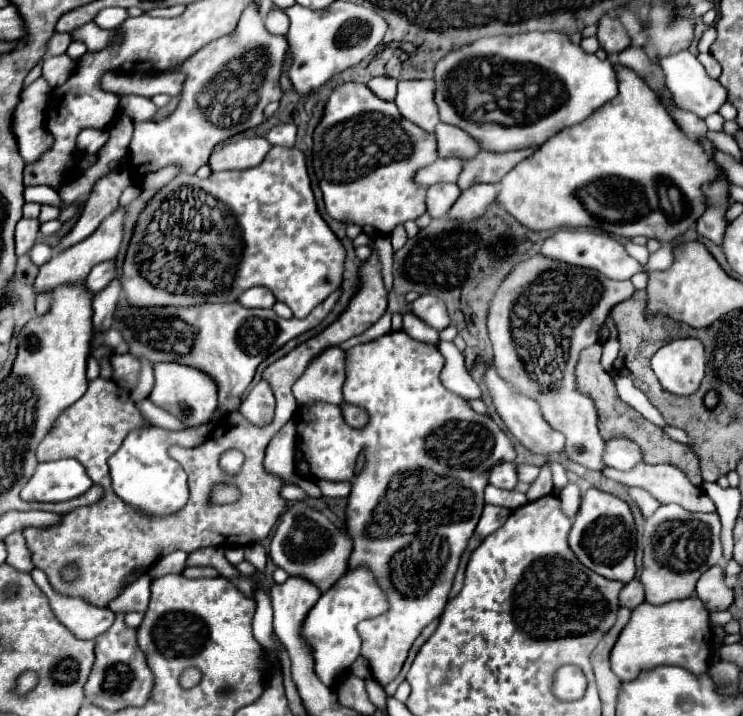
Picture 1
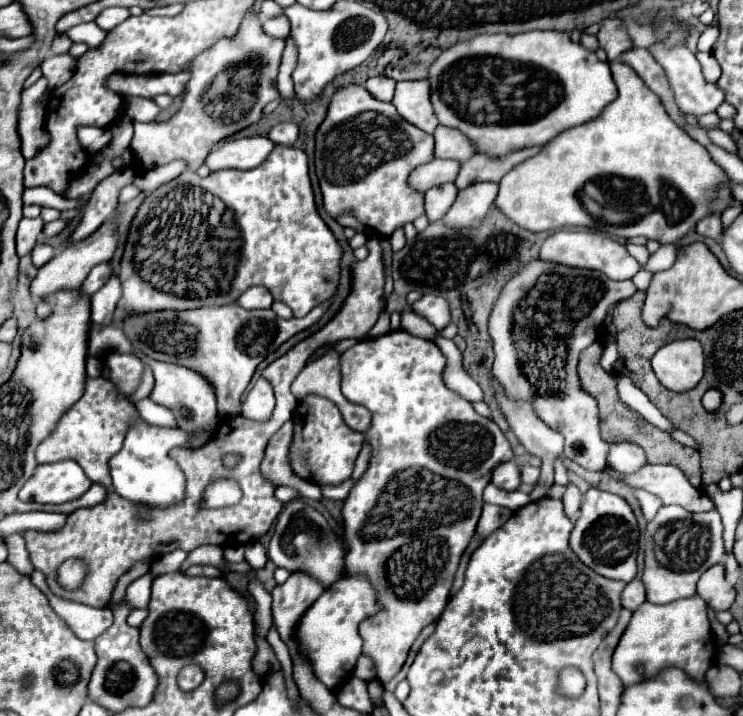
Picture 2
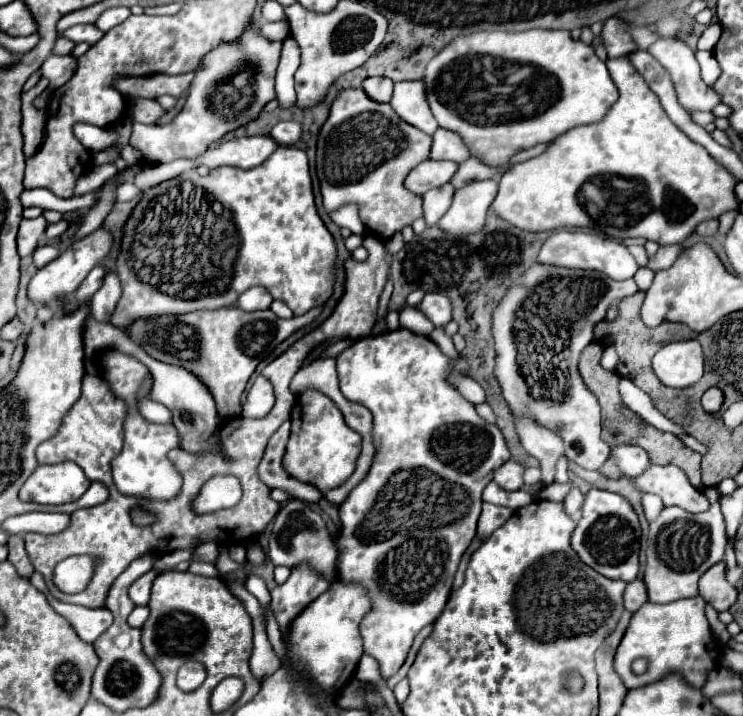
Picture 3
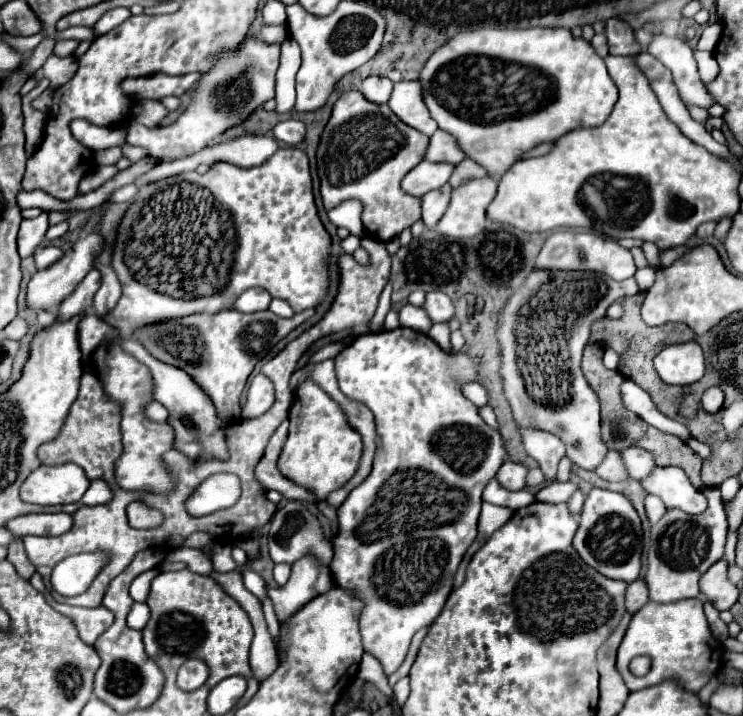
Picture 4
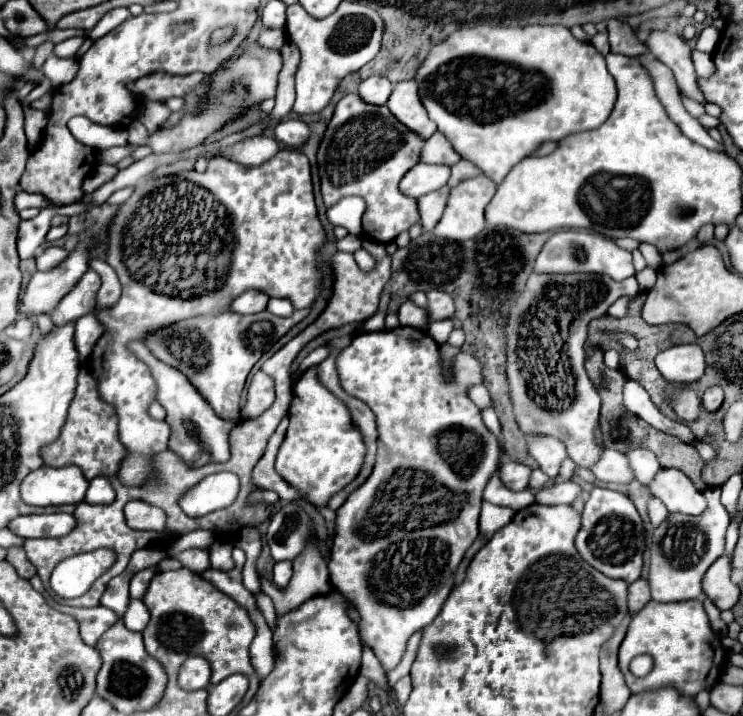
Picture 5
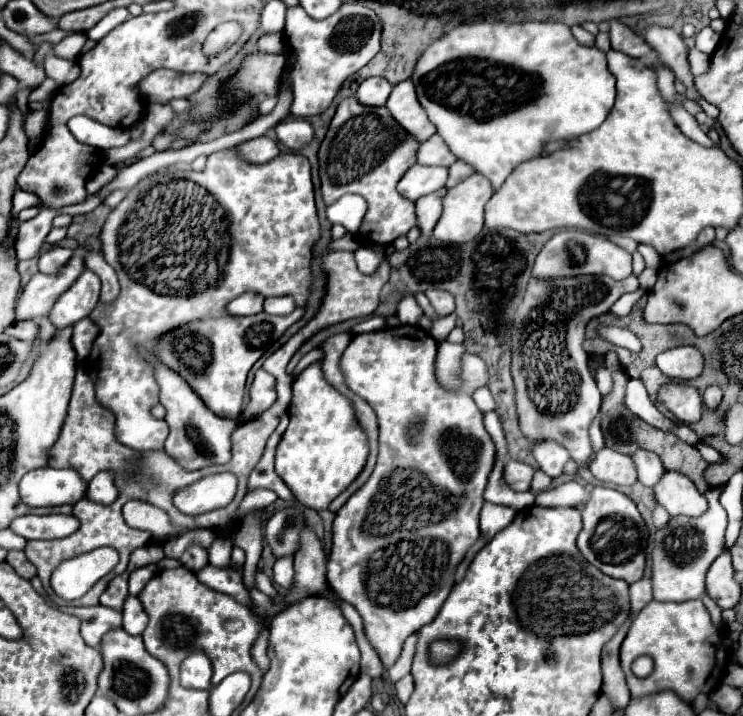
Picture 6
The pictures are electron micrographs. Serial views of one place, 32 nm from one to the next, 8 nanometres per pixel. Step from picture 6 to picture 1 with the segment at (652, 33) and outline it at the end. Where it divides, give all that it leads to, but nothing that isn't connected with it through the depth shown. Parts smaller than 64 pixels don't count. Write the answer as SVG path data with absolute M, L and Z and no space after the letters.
M680 50L676 54L668 54L660 58L660 66L666 74L666 84L670 88L670 92L674 94L674 102L682 108L682 110L690 110L696 116L704 118L708 114L718 112L718 108L726 102L726 90L720 86L718 80L708 78L708 74L704 72L702 64L696 60L694 54L690 54L688 50Z

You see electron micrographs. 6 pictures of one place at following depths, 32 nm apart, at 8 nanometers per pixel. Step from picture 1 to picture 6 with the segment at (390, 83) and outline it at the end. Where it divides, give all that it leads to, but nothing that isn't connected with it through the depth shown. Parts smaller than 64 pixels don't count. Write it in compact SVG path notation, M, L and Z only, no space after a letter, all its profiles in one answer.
M368 78L358 86L356 98L364 106L384 106L390 96L390 90L392 86L390 82L386 82L386 78Z

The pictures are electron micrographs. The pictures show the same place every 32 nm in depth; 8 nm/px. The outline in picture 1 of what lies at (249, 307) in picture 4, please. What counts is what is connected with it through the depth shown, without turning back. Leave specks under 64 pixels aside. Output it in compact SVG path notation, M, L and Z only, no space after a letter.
M256 286L256 288L248 288L242 294L242 298L238 298L238 302L246 308L272 308L276 300L270 290L266 290L264 286Z

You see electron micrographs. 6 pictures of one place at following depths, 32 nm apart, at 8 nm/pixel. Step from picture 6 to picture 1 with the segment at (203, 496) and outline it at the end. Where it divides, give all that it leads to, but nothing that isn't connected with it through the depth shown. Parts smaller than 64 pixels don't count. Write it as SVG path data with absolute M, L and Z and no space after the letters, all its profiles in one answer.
M220 484L220 486L216 486L212 492L210 492L210 504L218 504L218 506L222 506L222 504L232 504L232 502L236 502L238 500L238 490L236 490L236 486L232 486L232 484Z

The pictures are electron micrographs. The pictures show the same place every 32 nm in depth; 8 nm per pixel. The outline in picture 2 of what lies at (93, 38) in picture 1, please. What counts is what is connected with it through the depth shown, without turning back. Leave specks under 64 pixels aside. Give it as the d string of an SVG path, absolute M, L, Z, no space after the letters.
M88 22L88 24L78 24L74 28L70 28L68 32L68 38L72 42L86 42L90 48L96 48L102 44L102 40L106 38L106 32L100 30L94 22Z

